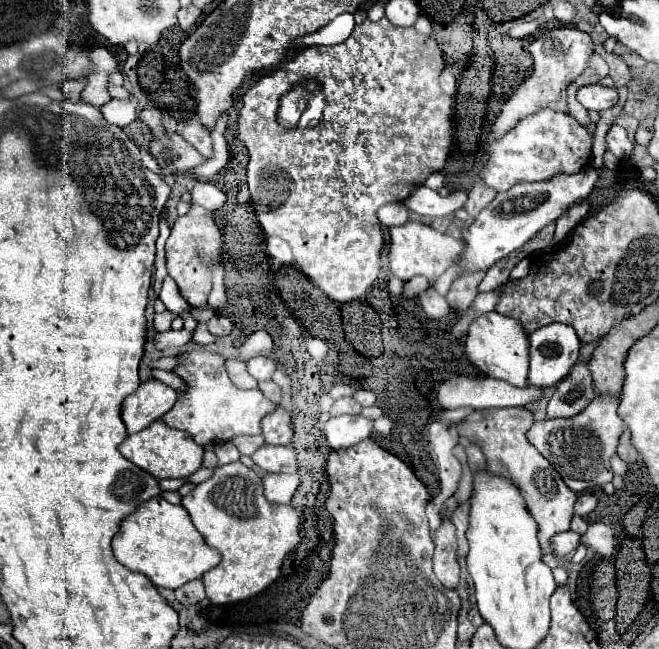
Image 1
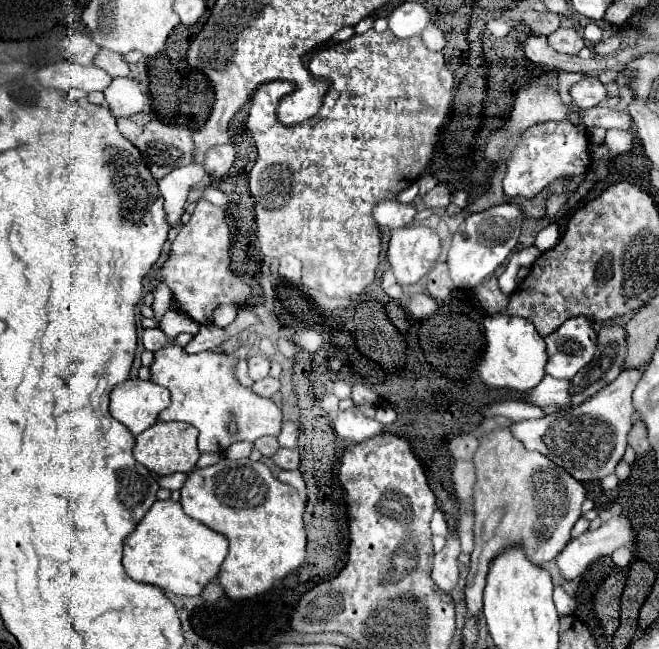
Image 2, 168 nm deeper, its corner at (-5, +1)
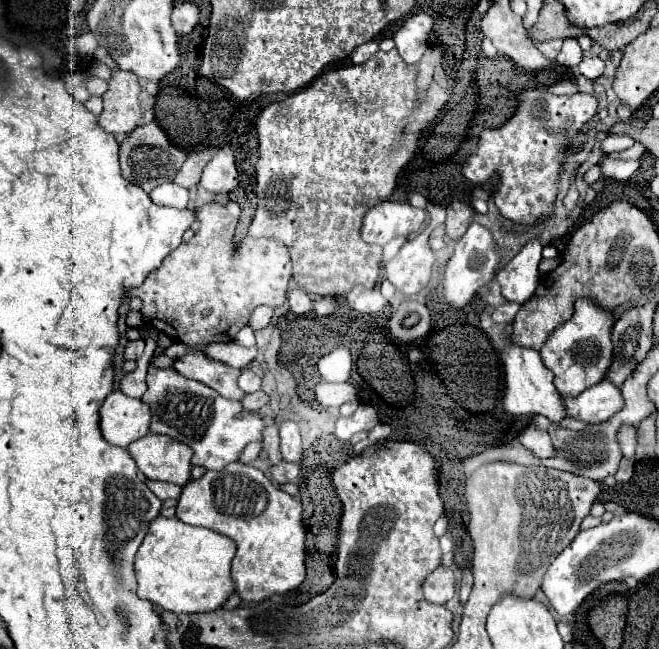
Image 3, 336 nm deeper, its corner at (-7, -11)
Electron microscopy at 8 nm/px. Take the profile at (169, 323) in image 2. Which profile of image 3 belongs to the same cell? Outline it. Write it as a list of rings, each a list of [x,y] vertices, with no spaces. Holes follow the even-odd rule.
[[[149,366],[147,392],[141,400],[151,404],[151,430],[189,444],[195,452],[193,464],[205,466],[207,470],[221,470],[235,462],[249,442],[263,440],[263,432],[267,428],[265,420],[257,412],[249,412],[239,402],[219,396],[213,388],[185,378],[183,374],[175,372],[175,368]]]

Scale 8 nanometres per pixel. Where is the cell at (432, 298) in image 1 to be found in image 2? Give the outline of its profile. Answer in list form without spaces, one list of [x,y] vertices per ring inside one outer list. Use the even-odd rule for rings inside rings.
[[[411,294],[409,312],[415,318],[429,318],[437,310],[437,302],[429,294]]]

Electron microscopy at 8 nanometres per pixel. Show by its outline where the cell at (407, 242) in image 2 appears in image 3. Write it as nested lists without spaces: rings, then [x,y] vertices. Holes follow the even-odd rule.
[[[427,232],[405,242],[393,260],[385,264],[387,280],[405,296],[421,292],[429,278],[435,262],[435,254],[429,246]]]

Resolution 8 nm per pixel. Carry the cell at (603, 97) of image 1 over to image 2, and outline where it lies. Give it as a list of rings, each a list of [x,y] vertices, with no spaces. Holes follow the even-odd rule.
[[[583,78],[577,84],[571,86],[569,90],[575,106],[579,108],[591,108],[597,106],[599,102],[603,102],[607,98],[605,86],[597,80],[597,78]]]

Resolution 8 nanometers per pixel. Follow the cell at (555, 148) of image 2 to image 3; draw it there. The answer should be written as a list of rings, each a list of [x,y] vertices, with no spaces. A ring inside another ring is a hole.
[[[535,238],[527,242],[525,248],[511,262],[500,268],[496,280],[506,300],[523,304],[533,296],[539,284],[537,266],[541,262],[541,250],[543,246],[539,238]]]

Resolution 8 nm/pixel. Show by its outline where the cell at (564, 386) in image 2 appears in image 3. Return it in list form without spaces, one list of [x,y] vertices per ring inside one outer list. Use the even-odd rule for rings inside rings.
[[[601,380],[579,396],[561,396],[561,400],[565,404],[567,418],[583,420],[587,424],[605,422],[623,406],[619,388],[615,388],[609,380]]]

